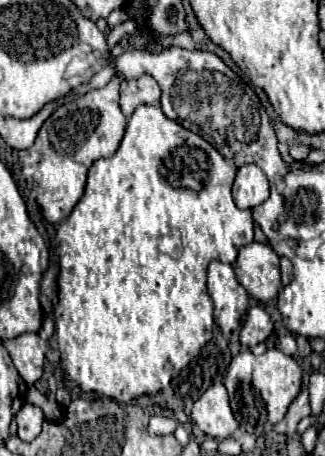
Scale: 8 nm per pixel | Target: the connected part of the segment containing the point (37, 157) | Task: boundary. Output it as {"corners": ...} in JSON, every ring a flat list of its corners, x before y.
{"corners":[[112,76,112,80,98,90,90,90,72,102,62,104,52,116,42,124,36,142,20,150,18,158,22,164,24,178,32,184,32,194,42,208,42,214,48,222,58,224,68,218,76,202,84,194,86,174,94,160,110,158,124,136,126,116,120,110,120,88,122,76]]}

